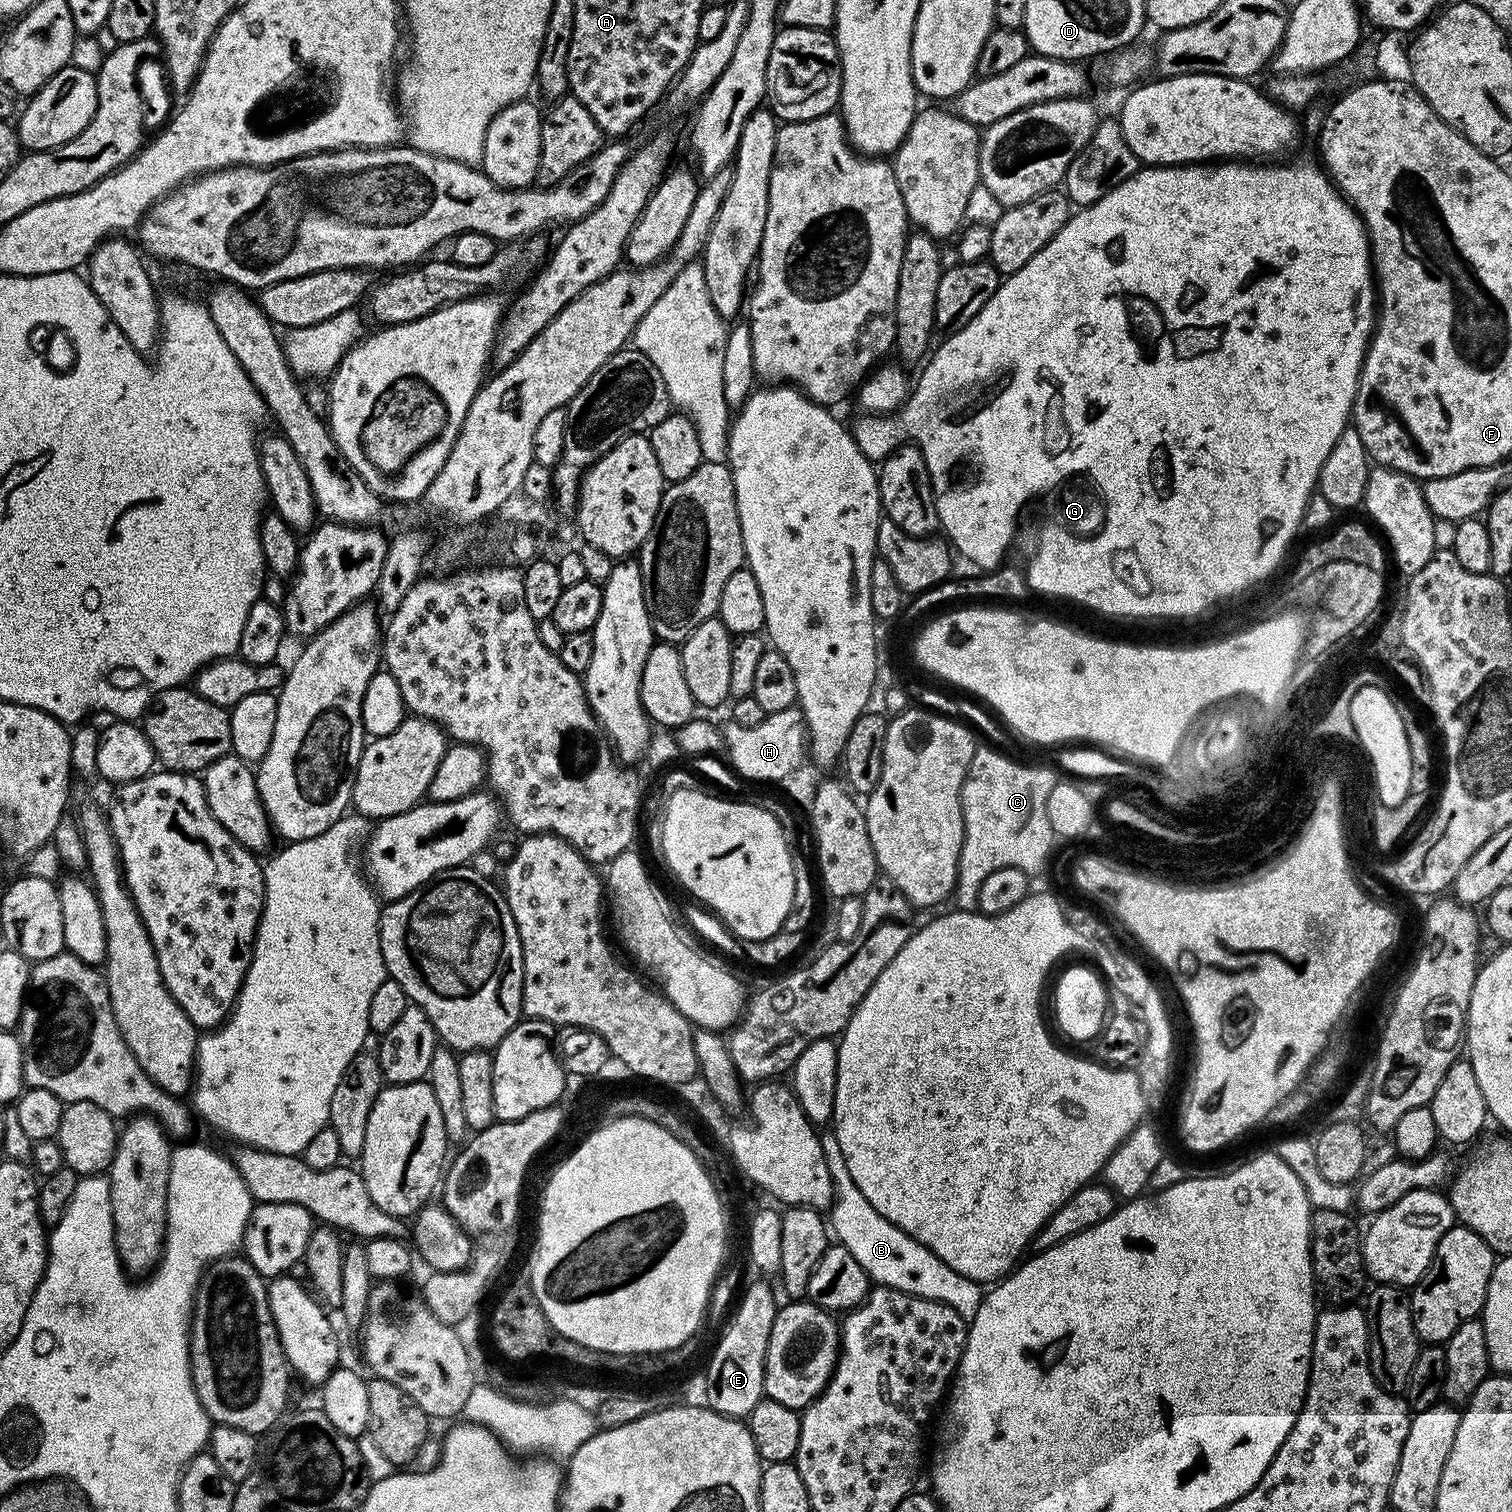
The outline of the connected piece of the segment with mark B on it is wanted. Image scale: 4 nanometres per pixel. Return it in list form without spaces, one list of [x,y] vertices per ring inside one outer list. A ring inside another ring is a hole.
[[[828,1130],[820,1136],[822,1154],[828,1163],[830,1178],[832,1179],[832,1207],[830,1209],[830,1228],[835,1239],[850,1254],[854,1254],[858,1266],[866,1270],[869,1281],[882,1288],[902,1290],[911,1296],[926,1298],[934,1302],[942,1302],[950,1306],[950,1310],[958,1310],[958,1314],[966,1322],[971,1322],[974,1314],[978,1314],[978,1306],[982,1306],[984,1292],[981,1285],[975,1284],[970,1278],[962,1278],[958,1270],[950,1270],[938,1254],[934,1254],[922,1242],[910,1238],[894,1222],[882,1218],[870,1202],[866,1202],[862,1190],[854,1186],[854,1178],[850,1178],[850,1170],[846,1170],[846,1158],[842,1155],[842,1146],[838,1146],[835,1131]]]

